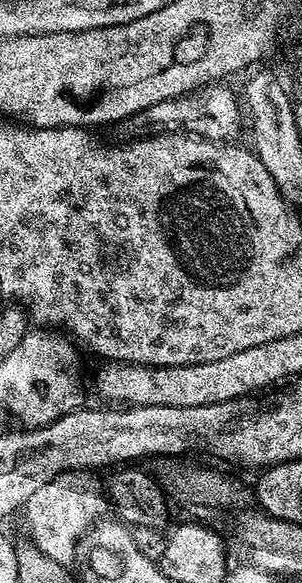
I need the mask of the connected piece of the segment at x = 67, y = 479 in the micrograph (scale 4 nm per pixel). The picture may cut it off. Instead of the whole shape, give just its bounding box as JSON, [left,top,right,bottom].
[24,471,98,567]

